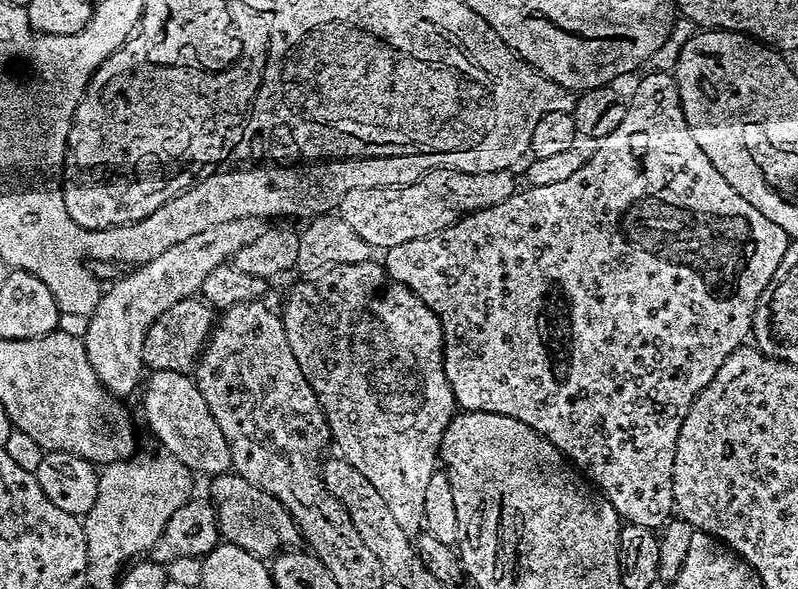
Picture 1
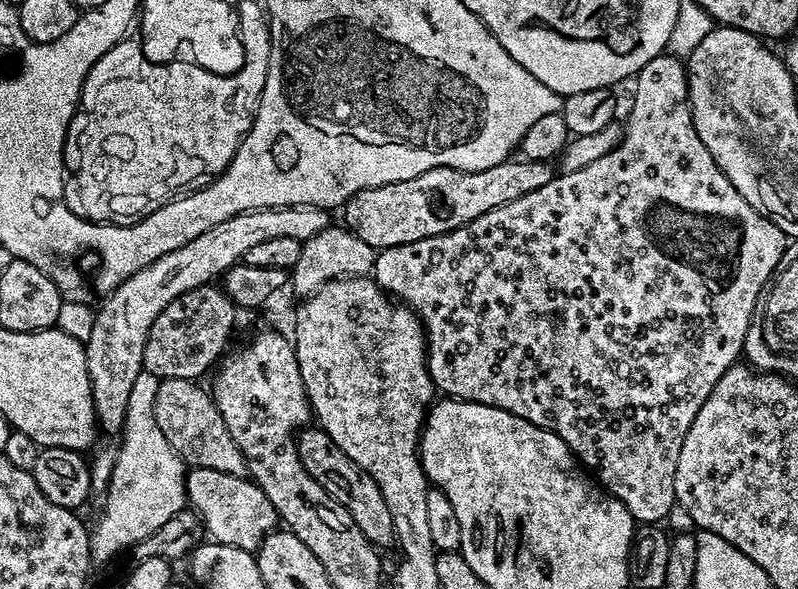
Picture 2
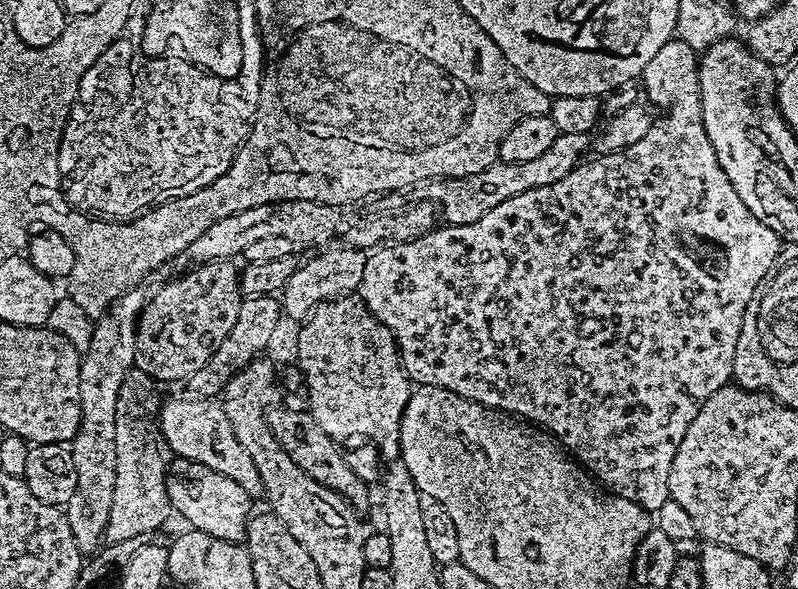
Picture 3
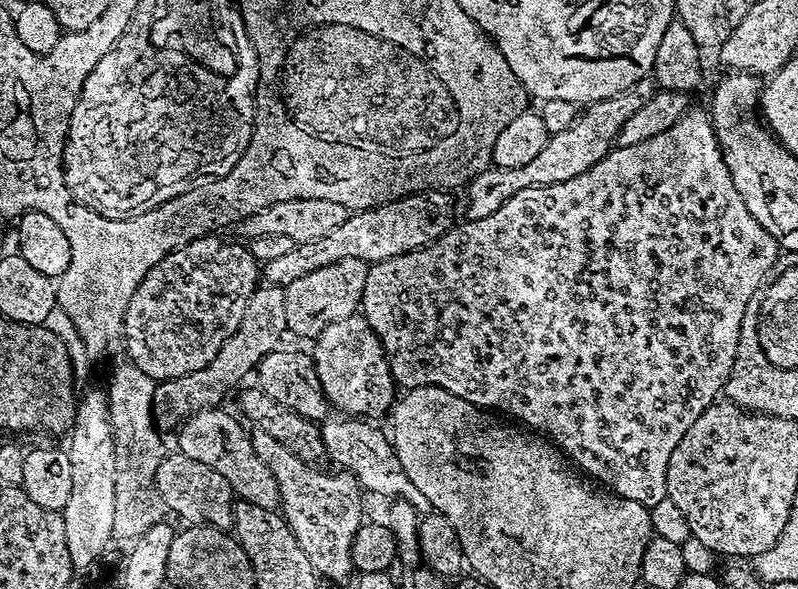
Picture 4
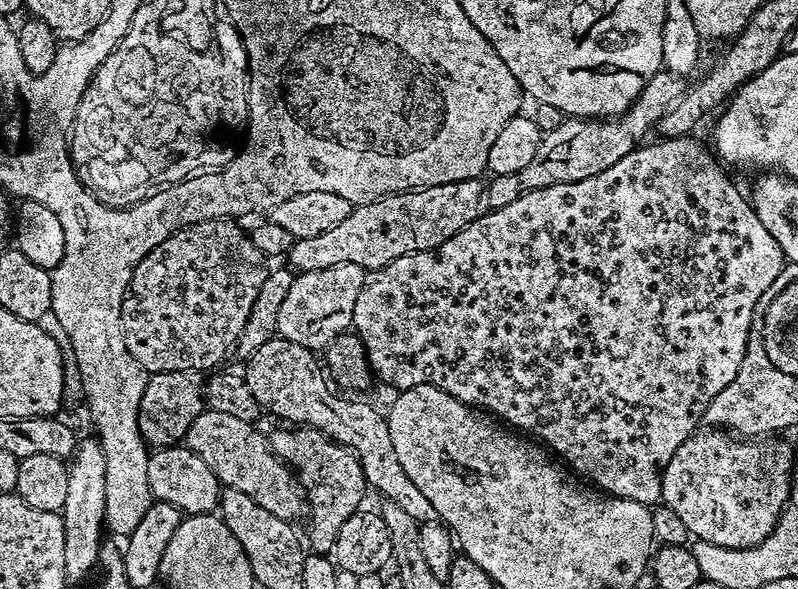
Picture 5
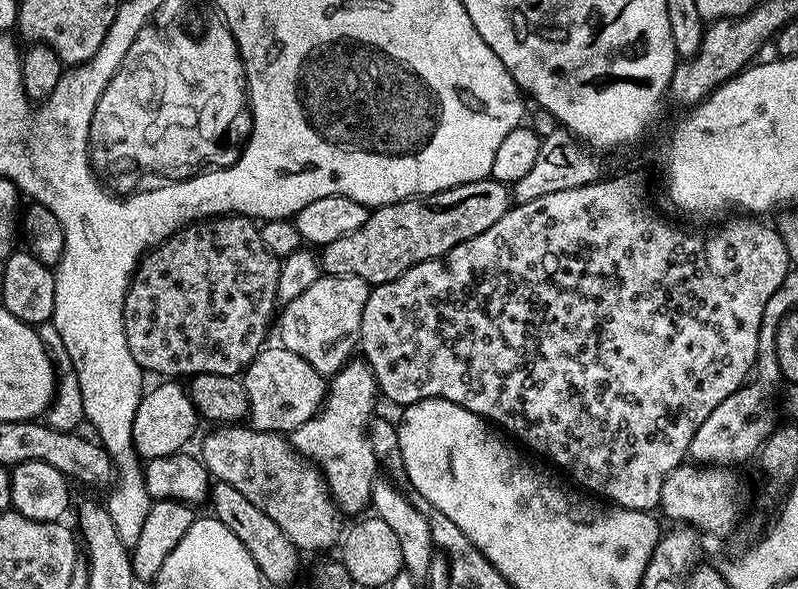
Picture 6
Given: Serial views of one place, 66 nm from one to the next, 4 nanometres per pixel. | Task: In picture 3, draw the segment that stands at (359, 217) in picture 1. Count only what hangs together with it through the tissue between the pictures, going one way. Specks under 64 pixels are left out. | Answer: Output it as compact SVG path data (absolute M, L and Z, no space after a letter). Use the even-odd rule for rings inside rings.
M559 133L556 140L546 150L546 154L534 158L534 162L522 162L521 164L494 163L484 172L473 172L468 180L452 180L456 178L436 178L427 185L427 199L435 204L439 215L444 216L449 225L473 224L478 222L490 210L496 206L502 206L510 198L518 194L526 194L526 190L534 190L542 186L550 186L562 178L566 178L574 169L580 167L582 161L590 152L589 134Z

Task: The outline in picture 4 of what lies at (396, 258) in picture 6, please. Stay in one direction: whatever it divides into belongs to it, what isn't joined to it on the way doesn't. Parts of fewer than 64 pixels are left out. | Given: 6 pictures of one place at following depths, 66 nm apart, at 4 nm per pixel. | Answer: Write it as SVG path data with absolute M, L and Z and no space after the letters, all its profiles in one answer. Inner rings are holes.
M447 191L409 192L406 196L397 196L375 208L353 211L348 220L342 222L338 230L326 234L326 238L296 244L294 250L289 250L283 258L274 258L274 262L263 265L263 283L286 286L290 282L298 282L298 278L306 278L306 274L314 274L314 270L322 270L322 266L342 262L344 258L358 258L371 266L386 258L425 248L442 238L457 223L456 204L444 192Z

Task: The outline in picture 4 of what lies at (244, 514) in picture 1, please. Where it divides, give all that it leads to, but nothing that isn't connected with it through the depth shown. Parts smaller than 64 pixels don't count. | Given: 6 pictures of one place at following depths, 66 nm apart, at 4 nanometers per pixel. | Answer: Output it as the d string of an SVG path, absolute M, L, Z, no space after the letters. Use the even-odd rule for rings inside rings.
M176 450L165 455L156 471L156 492L160 495L160 503L176 516L188 520L192 526L211 526L228 530L234 524L234 493L230 482L218 474L218 470L210 470L210 466L202 466L202 462L194 462L194 458L186 458Z

